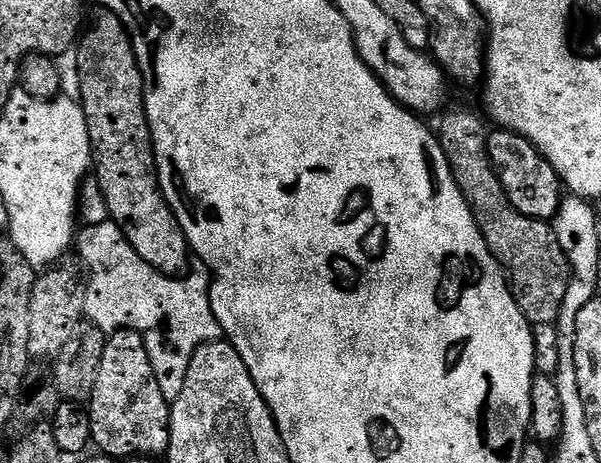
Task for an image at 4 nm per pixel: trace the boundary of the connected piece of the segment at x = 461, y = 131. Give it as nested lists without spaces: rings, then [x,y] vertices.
[[[453,110],[450,114],[442,113],[439,137],[441,147],[447,156],[447,164],[459,184],[459,192],[467,200],[475,216],[487,248],[495,256],[509,279],[515,300],[528,320],[530,326],[552,327],[559,316],[564,296],[571,291],[569,271],[571,265],[559,246],[559,239],[554,227],[549,222],[540,222],[538,218],[523,216],[511,204],[499,176],[493,170],[489,155],[490,127],[485,127],[486,119],[473,110]]]

